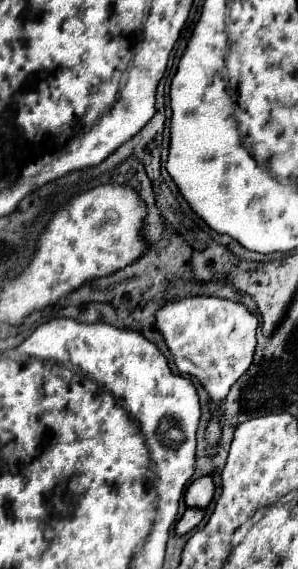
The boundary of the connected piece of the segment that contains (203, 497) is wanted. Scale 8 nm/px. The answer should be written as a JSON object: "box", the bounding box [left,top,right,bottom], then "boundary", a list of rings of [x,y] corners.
{"box":[184,476,214,510],"boundary":[[[204,476],[190,484],[190,488],[186,490],[184,502],[186,502],[186,508],[204,510],[210,504],[212,496],[214,496],[214,482],[210,476]]]}

